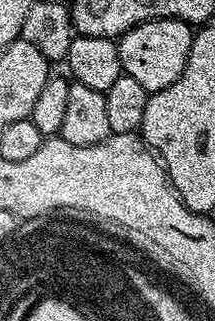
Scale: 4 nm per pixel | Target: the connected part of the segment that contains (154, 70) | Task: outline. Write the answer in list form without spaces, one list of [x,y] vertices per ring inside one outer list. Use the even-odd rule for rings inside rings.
[[[152,18],[131,28],[117,42],[122,71],[150,92],[175,84],[187,64],[187,52],[191,52],[194,33],[194,27],[174,18]]]

